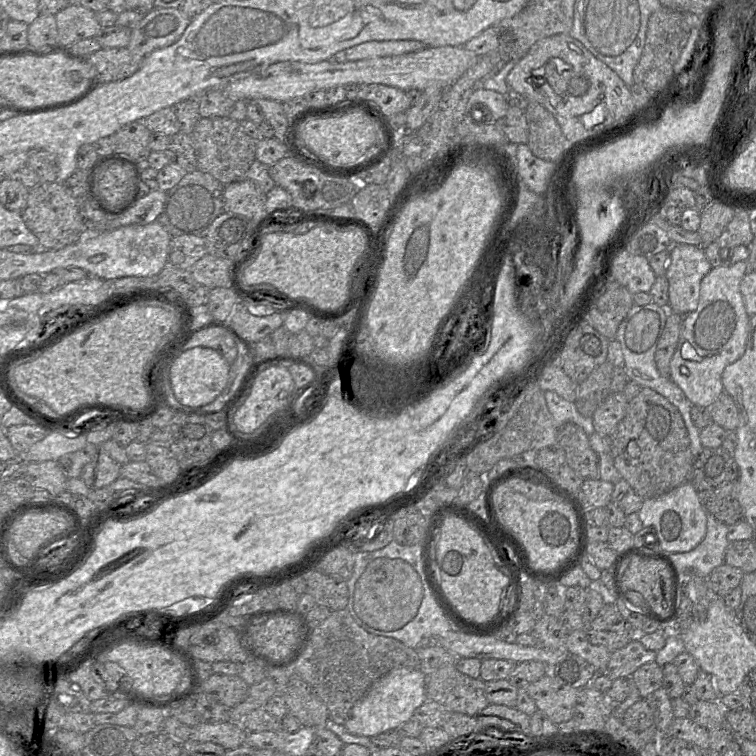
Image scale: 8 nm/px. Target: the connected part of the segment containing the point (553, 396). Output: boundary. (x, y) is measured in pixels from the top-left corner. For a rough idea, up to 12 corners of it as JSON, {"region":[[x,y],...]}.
{"region":[[553,391],[544,397],[557,428],[566,423],[595,433],[592,418]]}

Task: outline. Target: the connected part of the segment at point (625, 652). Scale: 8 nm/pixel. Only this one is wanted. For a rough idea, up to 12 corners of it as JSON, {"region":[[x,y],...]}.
{"region":[[638,639],[611,652],[606,674],[630,678],[639,667],[654,662],[655,651]]}

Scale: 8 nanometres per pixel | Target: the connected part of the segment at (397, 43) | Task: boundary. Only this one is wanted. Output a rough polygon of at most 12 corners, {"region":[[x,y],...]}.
{"region":[[417,40],[367,41],[346,49],[347,61],[425,48]]}

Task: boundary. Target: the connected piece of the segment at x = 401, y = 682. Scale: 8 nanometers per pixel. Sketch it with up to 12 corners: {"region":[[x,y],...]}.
{"region":[[396,668],[372,684],[344,727],[370,738],[428,700],[425,672]]}

